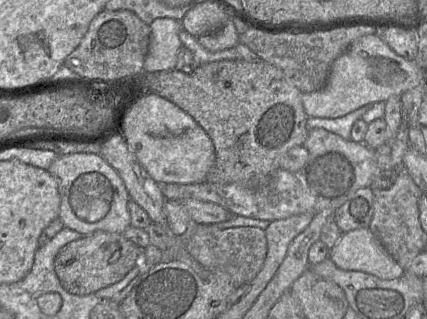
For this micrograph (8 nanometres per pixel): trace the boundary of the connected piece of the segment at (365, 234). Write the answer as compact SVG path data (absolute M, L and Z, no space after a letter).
M370 228L343 233L328 257L340 269L365 272L380 279L392 280L405 273Z

